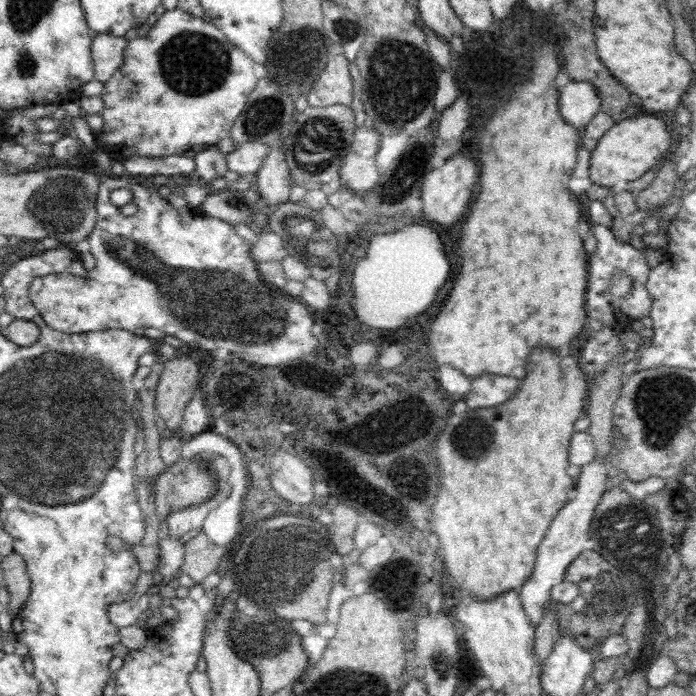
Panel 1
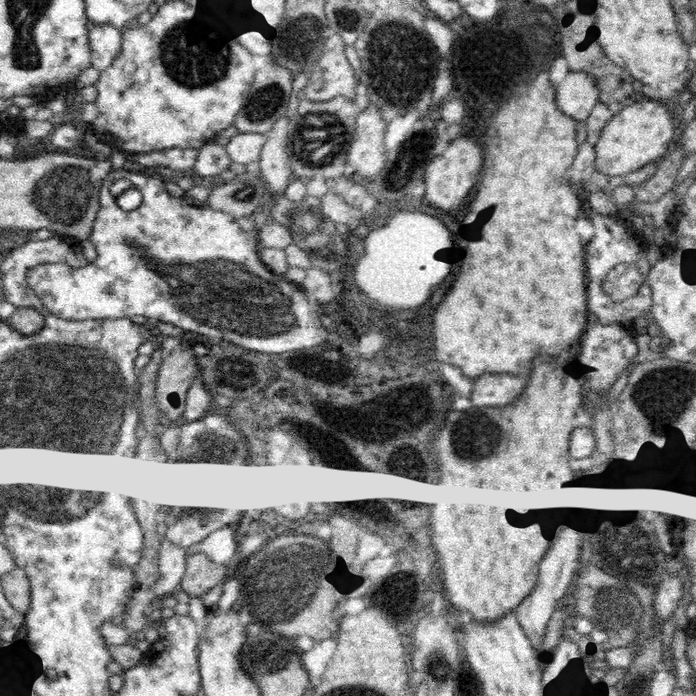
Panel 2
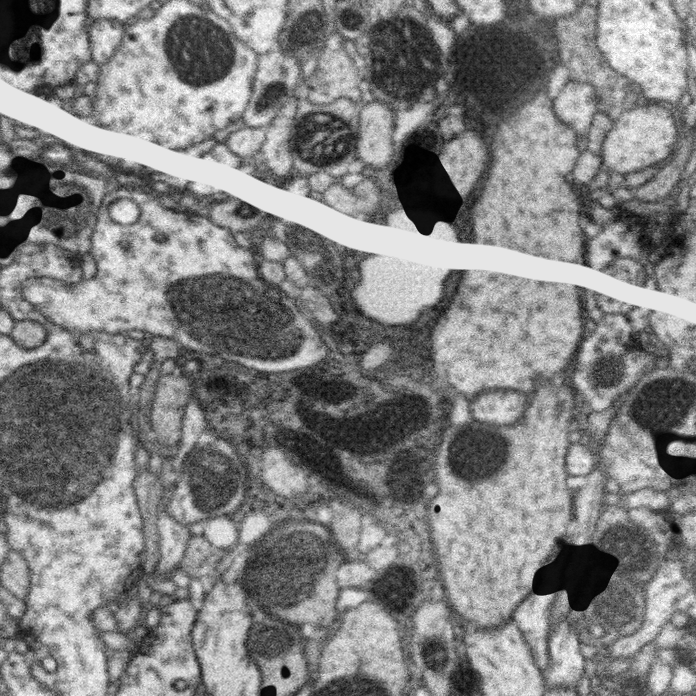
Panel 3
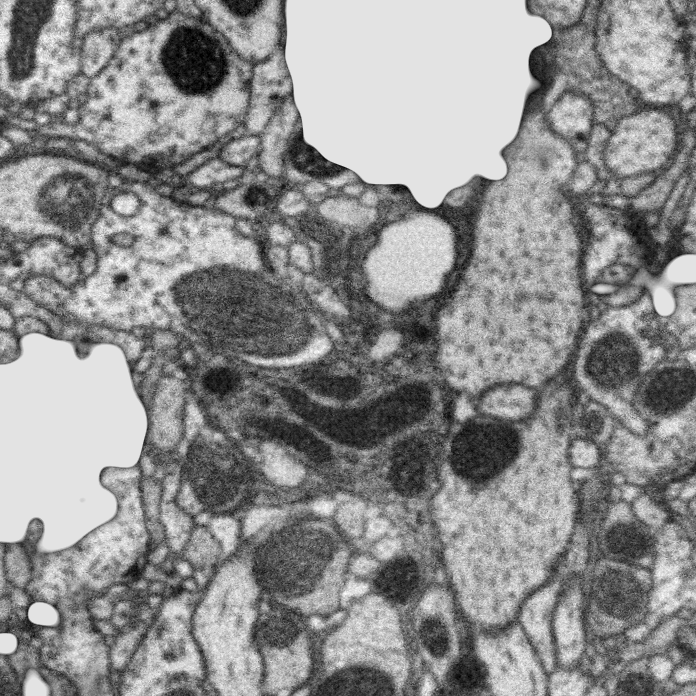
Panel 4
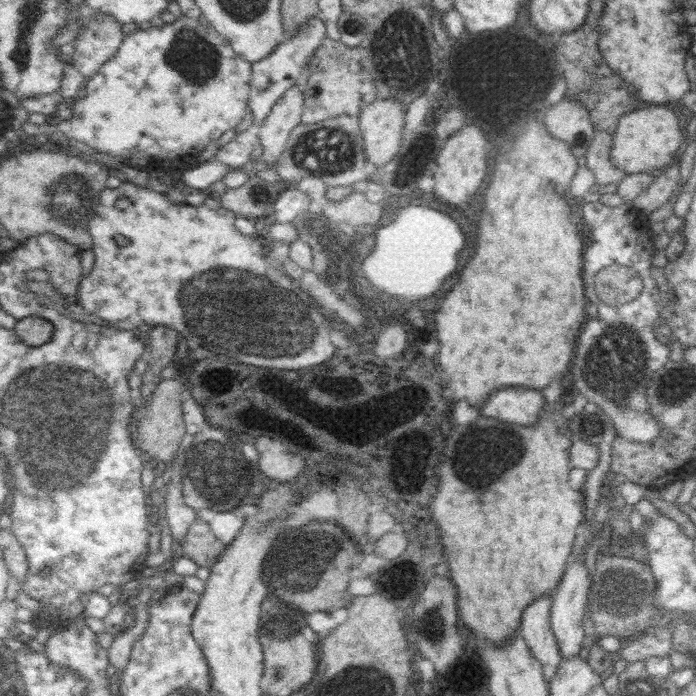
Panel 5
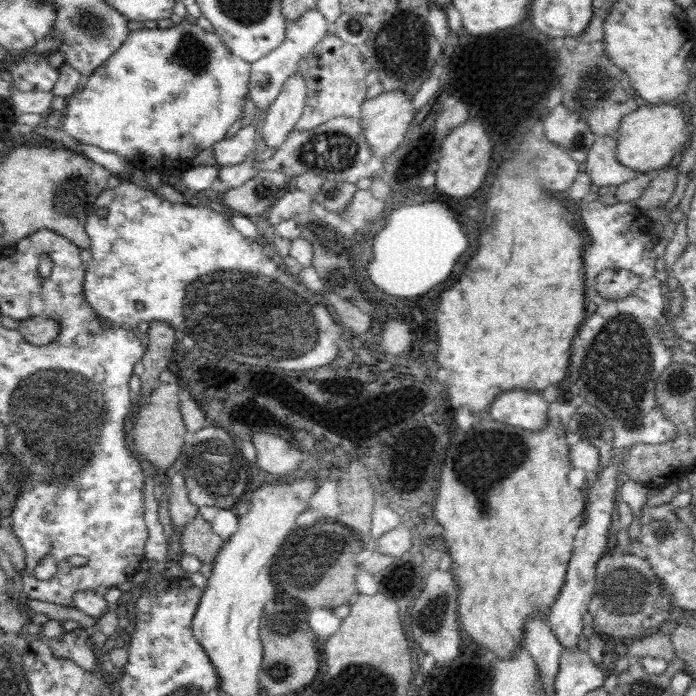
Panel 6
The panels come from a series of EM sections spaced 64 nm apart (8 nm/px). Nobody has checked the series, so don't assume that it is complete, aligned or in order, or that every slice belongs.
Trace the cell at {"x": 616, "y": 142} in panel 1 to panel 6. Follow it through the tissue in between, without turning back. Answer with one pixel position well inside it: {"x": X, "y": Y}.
{"x": 649, "y": 138}

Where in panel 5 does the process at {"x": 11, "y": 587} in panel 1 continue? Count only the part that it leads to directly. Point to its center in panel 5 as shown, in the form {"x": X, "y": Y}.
{"x": 16, "y": 558}

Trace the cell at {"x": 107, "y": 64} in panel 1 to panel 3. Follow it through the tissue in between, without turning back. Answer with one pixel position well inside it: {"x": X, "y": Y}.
{"x": 105, "y": 36}

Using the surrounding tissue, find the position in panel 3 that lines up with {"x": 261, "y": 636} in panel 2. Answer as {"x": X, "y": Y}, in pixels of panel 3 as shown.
{"x": 260, "y": 623}

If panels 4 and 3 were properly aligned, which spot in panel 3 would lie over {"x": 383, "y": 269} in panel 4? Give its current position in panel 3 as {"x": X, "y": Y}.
{"x": 379, "y": 281}

